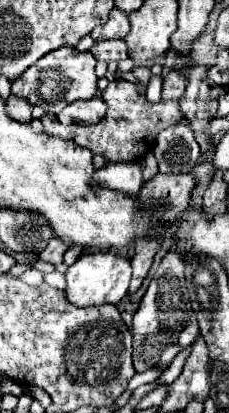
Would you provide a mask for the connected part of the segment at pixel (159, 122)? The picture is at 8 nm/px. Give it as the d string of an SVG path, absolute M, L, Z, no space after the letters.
M171 71L163 80L162 98L156 104L151 104L145 96L141 96L135 88L135 84L125 80L113 80L103 90L103 100L109 106L107 116L93 126L65 126L53 116L43 116L43 128L47 134L53 134L57 138L73 140L75 144L89 148L93 154L101 154L107 162L133 162L143 160L143 156L155 146L155 136L173 124L181 122L179 116L179 96L183 96L187 80L179 73Z

